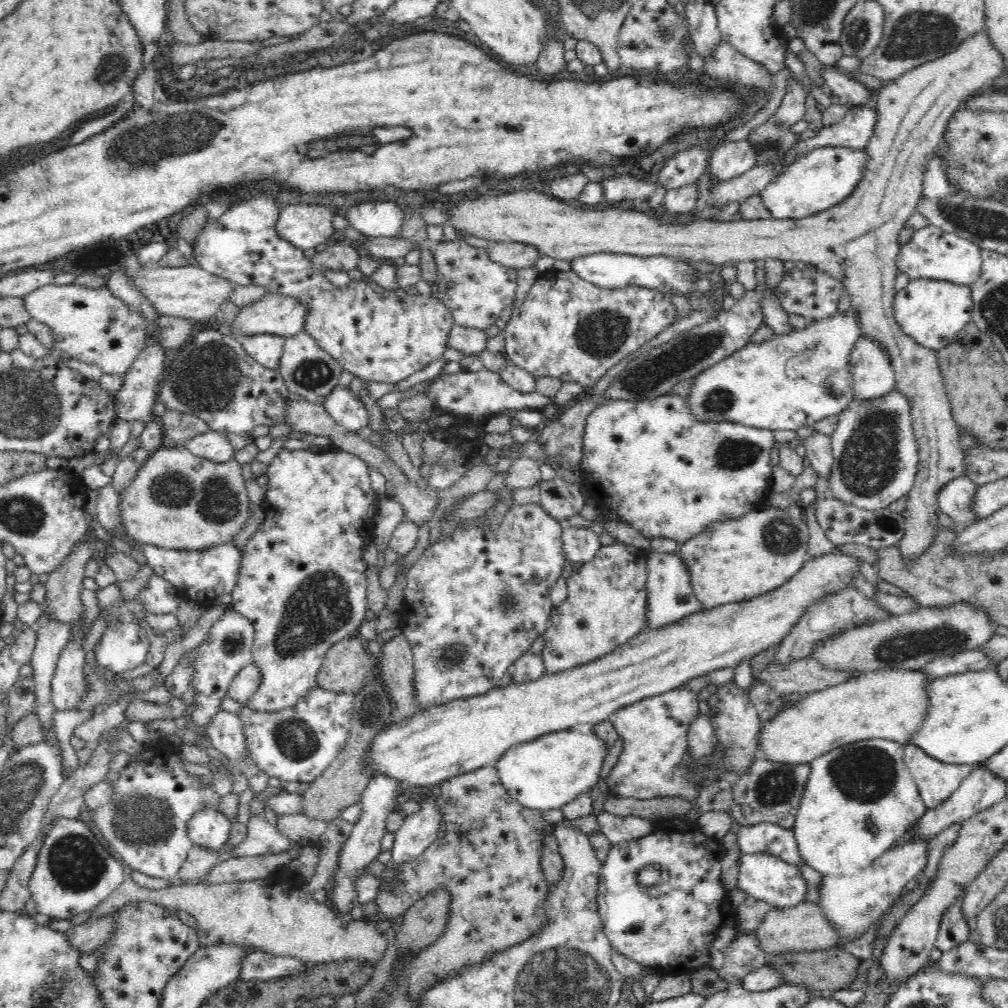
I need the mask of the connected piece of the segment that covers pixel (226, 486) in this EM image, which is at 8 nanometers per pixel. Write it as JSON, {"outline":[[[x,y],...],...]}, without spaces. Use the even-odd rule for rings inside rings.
{"outline":[[[185,446],[156,450],[141,465],[138,475],[120,494],[121,533],[143,545],[174,550],[206,550],[218,544],[228,544],[236,538],[248,520],[249,499],[242,476],[242,464],[234,460],[218,463],[195,456]]]}

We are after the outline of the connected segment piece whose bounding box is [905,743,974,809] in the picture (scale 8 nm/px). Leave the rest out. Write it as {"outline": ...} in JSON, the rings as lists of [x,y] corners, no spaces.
{"outline":[[[912,743],[905,745],[905,761],[927,809],[936,809],[946,803],[974,767],[943,763]]]}

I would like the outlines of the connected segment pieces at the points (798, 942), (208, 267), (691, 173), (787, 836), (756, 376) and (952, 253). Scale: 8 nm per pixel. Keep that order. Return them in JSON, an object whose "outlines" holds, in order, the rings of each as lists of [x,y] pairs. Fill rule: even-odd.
{"outlines":[[[[804,901],[790,908],[772,908],[766,918],[762,918],[762,924],[754,930],[758,936],[761,948],[766,954],[766,962],[778,954],[786,952],[810,952],[822,951],[836,947],[841,940],[841,934],[830,921],[826,919],[820,903]]],[[[260,190],[249,200],[230,205],[217,219],[209,218],[193,244],[193,253],[199,267],[206,272],[228,279],[234,286],[257,284],[265,286],[269,293],[292,296],[308,307],[304,332],[310,334],[325,352],[341,366],[365,382],[396,384],[424,370],[430,363],[442,358],[448,350],[448,336],[454,326],[450,309],[434,295],[416,293],[410,295],[400,287],[385,289],[370,278],[369,282],[352,279],[343,289],[334,286],[322,271],[312,267],[304,251],[294,247],[276,231],[280,216],[280,202],[270,190]]],[[[698,144],[679,151],[664,163],[659,172],[658,182],[667,190],[694,184],[707,170],[708,158],[709,151],[706,147]]],[[[772,823],[742,825],[737,842],[743,854],[769,853],[798,867],[805,864],[800,855],[794,830]]],[[[851,306],[844,313],[836,312],[826,319],[811,320],[803,330],[773,335],[762,343],[750,342],[745,348],[694,376],[692,391],[687,397],[690,411],[702,423],[730,421],[779,432],[814,427],[828,416],[839,415],[853,402],[855,393],[851,389],[849,359],[861,336],[858,313]]],[[[930,224],[926,228],[915,230],[909,242],[900,245],[898,260],[896,260],[898,273],[906,273],[909,280],[943,280],[961,285],[969,285],[978,280],[982,264],[983,260],[978,244]]]]}

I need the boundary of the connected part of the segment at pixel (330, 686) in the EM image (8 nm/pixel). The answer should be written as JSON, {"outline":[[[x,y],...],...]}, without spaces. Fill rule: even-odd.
{"outline":[[[356,638],[341,640],[326,653],[319,668],[317,686],[330,692],[356,693],[364,685],[366,674],[374,669],[374,663],[374,658],[362,644],[362,640]]]}

